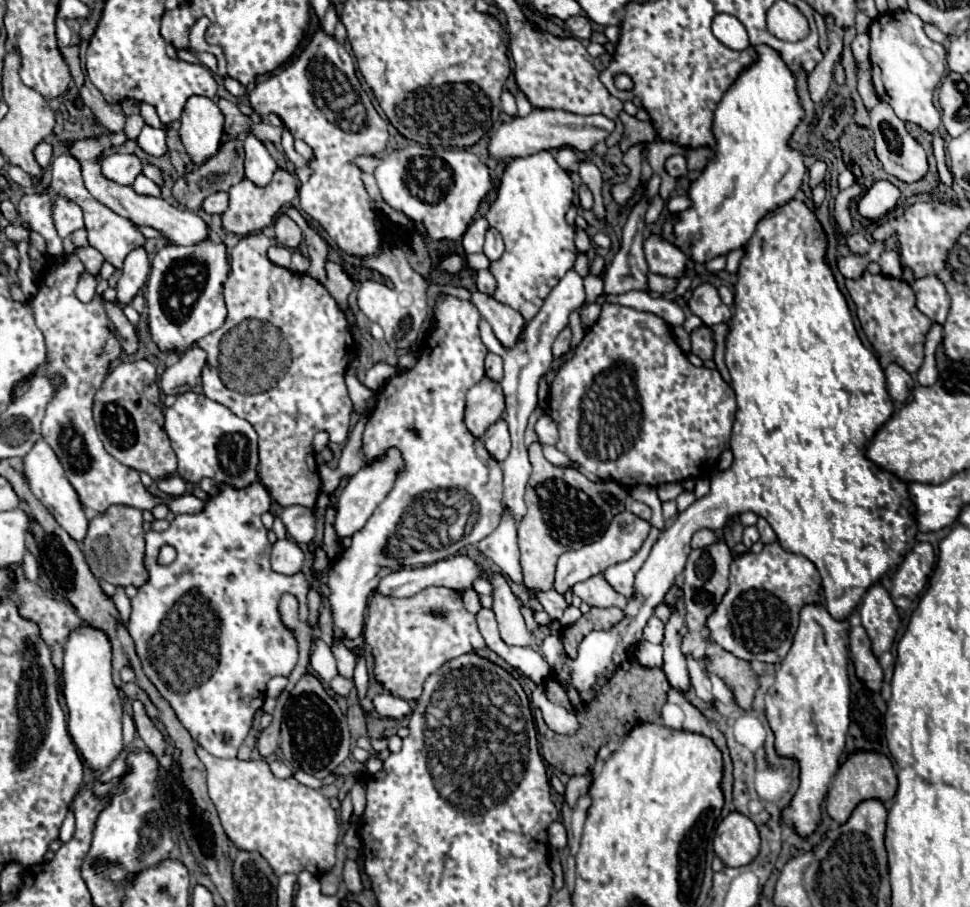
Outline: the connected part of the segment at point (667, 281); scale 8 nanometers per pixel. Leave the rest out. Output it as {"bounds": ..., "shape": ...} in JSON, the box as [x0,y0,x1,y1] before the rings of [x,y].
{"bounds":[649,274,679,294],"shape":[[[653,274],[653,278],[649,278],[649,288],[659,294],[663,294],[665,290],[673,292],[677,288],[677,284],[679,284],[677,278],[669,278],[669,276],[661,276],[661,274]]]}

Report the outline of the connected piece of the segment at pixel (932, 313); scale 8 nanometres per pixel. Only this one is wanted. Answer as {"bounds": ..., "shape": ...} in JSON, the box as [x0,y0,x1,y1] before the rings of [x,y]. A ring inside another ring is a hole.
{"bounds":[911,276,951,328],"shape":[[[925,276],[915,280],[911,288],[915,290],[919,310],[927,314],[937,326],[943,328],[947,312],[949,312],[949,304],[951,304],[945,284],[937,276]]]}

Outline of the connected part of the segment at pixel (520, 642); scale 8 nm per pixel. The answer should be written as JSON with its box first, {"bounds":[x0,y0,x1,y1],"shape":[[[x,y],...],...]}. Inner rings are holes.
{"bounds":[489,574,531,646],"shape":[[[489,574],[489,582],[495,586],[493,594],[493,612],[499,622],[499,632],[505,644],[509,646],[529,646],[531,634],[525,628],[523,614],[519,610],[519,602],[511,592],[505,578],[499,574]]]}

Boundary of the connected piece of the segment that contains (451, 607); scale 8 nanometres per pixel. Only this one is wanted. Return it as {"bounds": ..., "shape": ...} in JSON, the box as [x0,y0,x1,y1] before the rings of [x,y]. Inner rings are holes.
{"bounds":[365,588,485,700],"shape":[[[427,588],[411,598],[393,598],[373,592],[365,618],[365,640],[375,658],[377,680],[399,698],[417,700],[423,682],[445,662],[485,648],[475,614],[467,612],[461,594],[451,588]]]}

